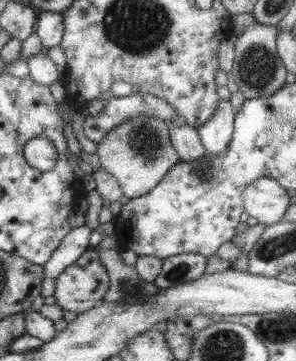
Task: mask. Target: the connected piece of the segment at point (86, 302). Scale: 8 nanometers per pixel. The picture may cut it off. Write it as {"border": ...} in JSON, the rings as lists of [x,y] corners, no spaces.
{"border":[[[89,246],[56,277],[53,296],[62,310],[86,312],[109,294],[109,276],[98,258],[98,249]]]}

